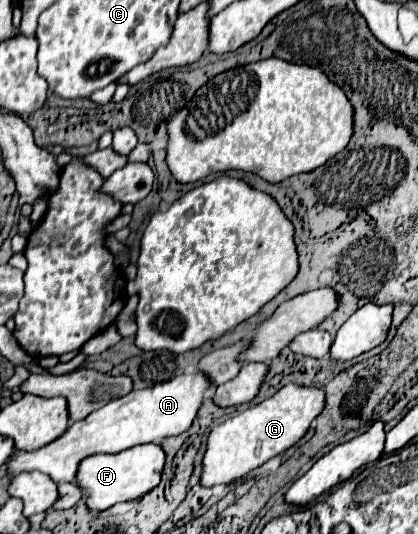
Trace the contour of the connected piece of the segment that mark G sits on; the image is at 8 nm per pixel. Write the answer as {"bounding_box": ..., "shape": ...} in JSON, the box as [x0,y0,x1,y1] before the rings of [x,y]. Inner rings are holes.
{"bounding_box":[201,384,325,486],"shape":[[[285,384],[271,398],[247,408],[241,414],[227,418],[223,424],[215,426],[207,436],[207,448],[203,454],[201,486],[231,484],[241,480],[251,470],[259,468],[279,452],[291,448],[297,440],[305,436],[309,424],[325,408],[325,392],[317,386]]]}

